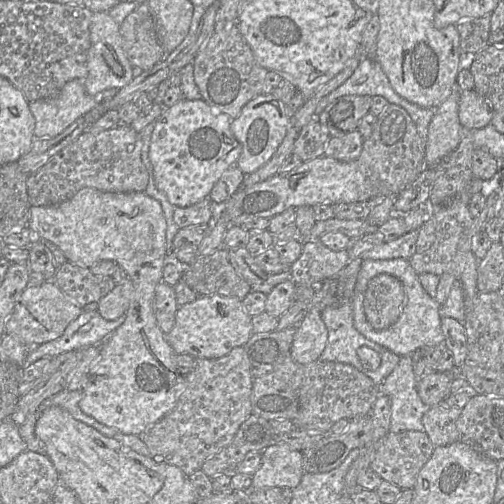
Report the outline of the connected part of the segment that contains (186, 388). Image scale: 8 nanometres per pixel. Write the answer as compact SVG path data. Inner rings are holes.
M244 346L236 347L220 358L197 359L194 370L184 376L183 393L174 409L141 435L152 459L156 462L174 465L180 468L186 476L191 476L201 470L207 459L232 442L240 425L252 414L253 380Z

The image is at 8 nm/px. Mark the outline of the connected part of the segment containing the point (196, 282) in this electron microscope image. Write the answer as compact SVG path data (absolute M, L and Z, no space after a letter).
M224 246L185 267L182 280L199 296L222 294L242 300L252 291L250 284L234 269L229 250Z

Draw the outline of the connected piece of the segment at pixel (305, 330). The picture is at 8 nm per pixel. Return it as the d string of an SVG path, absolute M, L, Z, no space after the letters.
M312 308L297 326L291 356L299 364L318 360L327 344L328 331L322 319L322 311Z

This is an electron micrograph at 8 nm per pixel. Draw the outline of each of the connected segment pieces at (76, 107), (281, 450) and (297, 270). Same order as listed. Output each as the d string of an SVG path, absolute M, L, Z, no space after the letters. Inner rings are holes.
M83 79L68 81L54 97L29 102L29 109L35 118L34 136L36 139L54 138L78 118L97 106L99 97L87 93Z
M274 443L261 452L261 464L252 475L252 489L296 488L304 475L302 452Z
M320 240L302 241L302 253L289 267L296 286L319 285L338 275L349 262L347 249L335 252Z

